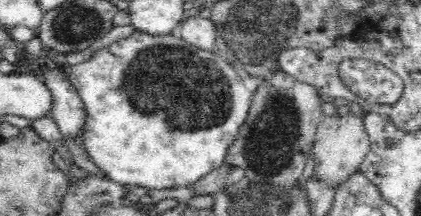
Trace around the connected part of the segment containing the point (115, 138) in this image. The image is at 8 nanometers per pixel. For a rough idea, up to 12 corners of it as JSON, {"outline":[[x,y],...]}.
{"outline":[[136,30],[65,69],[105,177],[225,162],[253,97],[226,56]]}

